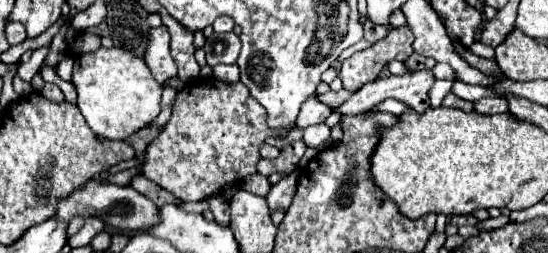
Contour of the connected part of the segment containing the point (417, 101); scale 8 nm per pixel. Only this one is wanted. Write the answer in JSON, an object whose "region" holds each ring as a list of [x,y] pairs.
{"region":[[[419,70],[403,76],[383,76],[365,84],[365,88],[357,90],[349,100],[335,108],[335,112],[353,116],[367,112],[385,98],[395,98],[415,108],[417,114],[423,114],[429,108],[429,88],[433,86],[433,82],[435,78],[431,70]]]}

